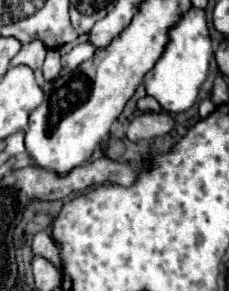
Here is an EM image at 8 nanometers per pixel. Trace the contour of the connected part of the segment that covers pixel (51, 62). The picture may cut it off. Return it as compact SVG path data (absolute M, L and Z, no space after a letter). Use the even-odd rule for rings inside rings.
M56 49L48 51L42 71L44 71L44 79L46 81L54 81L60 75L60 71L62 71L62 67L60 67L60 53Z

